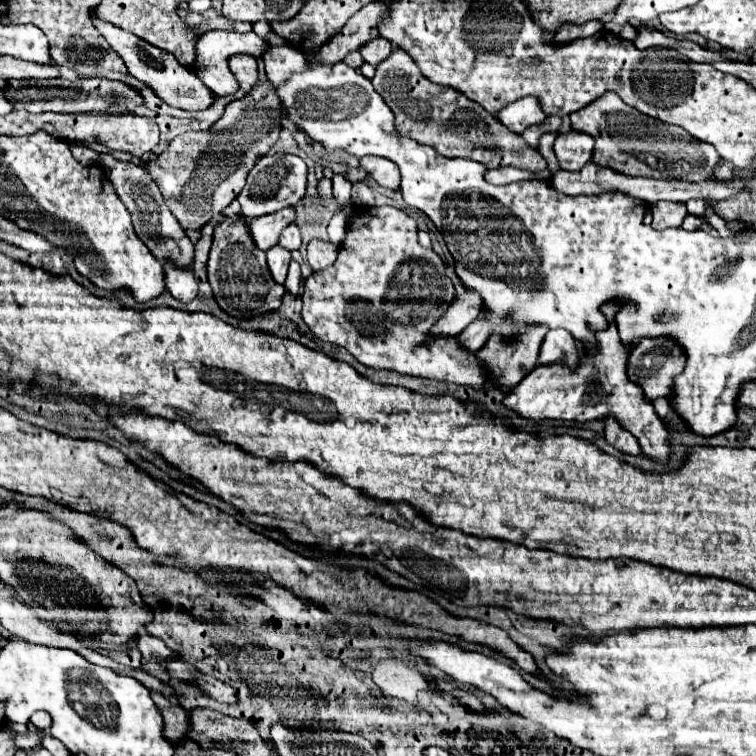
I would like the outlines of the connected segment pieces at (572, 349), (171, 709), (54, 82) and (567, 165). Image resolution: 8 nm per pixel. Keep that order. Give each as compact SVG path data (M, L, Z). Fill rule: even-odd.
M551 329L545 335L545 341L541 345L539 363L553 363L553 361L565 361L567 365L577 365L577 343L565 329Z
M151 691L153 701L157 701L157 707L163 709L163 717L165 717L165 737L169 737L169 741L173 741L175 745L181 743L187 733L191 731L191 721L187 711L177 703L177 701L169 701L165 697L161 697L161 693Z
M49 79L49 81L37 81L37 103L33 105L31 101L27 101L25 97L21 97L21 81L11 81L11 85L17 89L15 95L11 97L13 103L17 103L17 107L25 107L27 111L31 113L41 113L43 109L45 111L55 111L55 113L99 113L99 111L105 111L109 107L115 107L115 109L121 109L121 111L129 111L133 113L137 107L143 107L145 101L141 97L141 93L131 87L131 85L125 85L121 81L111 81L111 79L77 79L77 81L69 81L69 79ZM51 87L51 99L43 103L43 93L47 93Z
M573 129L567 133L557 133L553 145L559 165L565 171L581 171L583 165L591 161L593 147L595 139L589 133L579 133Z

